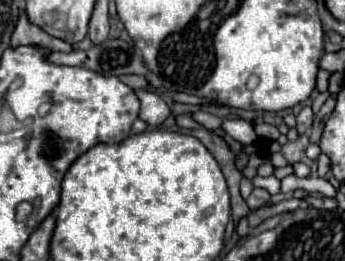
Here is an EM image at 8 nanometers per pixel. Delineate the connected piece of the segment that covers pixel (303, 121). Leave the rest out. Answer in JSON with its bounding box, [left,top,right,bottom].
[296,107,314,133]

